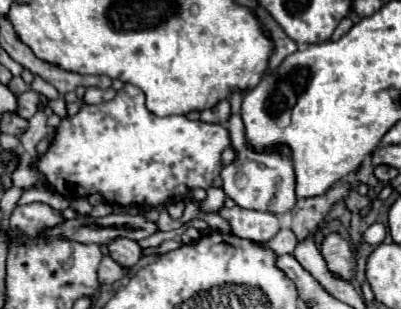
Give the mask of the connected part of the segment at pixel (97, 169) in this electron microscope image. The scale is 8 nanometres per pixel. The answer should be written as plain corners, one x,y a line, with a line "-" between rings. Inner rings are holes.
124,84
114,100
98,106
84,104
76,116
68,116
56,130
56,140
50,150
38,162
46,182
68,200
84,198
100,192
108,204
118,206
160,206
172,202
172,198
184,198
194,188
210,188
212,180
220,174
220,154
230,146
230,136
224,126
206,124
200,120
188,120
186,116
158,118
144,106
142,90

